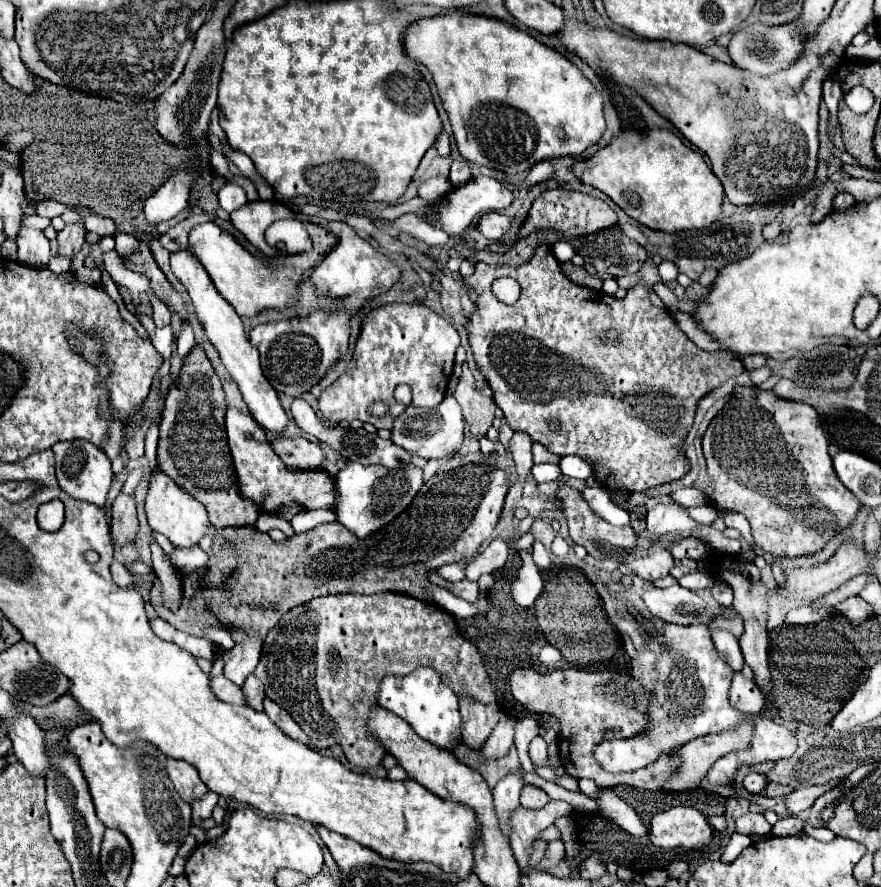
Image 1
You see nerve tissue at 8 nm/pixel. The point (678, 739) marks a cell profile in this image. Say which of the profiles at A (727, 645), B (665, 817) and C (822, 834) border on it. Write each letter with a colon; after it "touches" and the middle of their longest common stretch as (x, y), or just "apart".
A: touches (718, 652)
B: apart
C: apart

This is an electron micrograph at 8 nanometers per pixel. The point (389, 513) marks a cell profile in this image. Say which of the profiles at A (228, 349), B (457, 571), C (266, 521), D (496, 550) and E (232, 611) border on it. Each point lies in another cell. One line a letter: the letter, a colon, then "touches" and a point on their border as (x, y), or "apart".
A: apart
B: apart
C: apart
D: apart
E: touches (385, 524)

